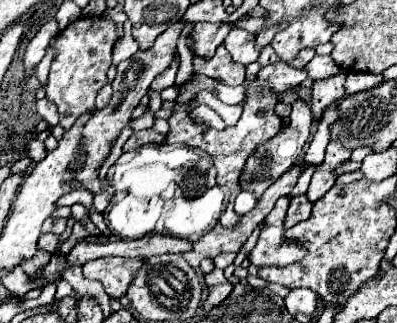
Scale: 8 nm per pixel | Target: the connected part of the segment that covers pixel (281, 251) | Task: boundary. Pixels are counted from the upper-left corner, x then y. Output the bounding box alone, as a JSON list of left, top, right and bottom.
[249,196,305,266]

